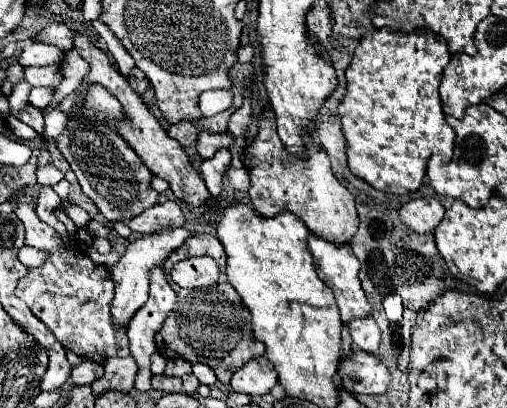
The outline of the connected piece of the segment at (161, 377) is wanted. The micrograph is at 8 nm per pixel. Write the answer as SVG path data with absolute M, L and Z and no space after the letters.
M154 374L152 388L162 390L162 392L184 392L182 380L178 376L166 376L166 374Z

